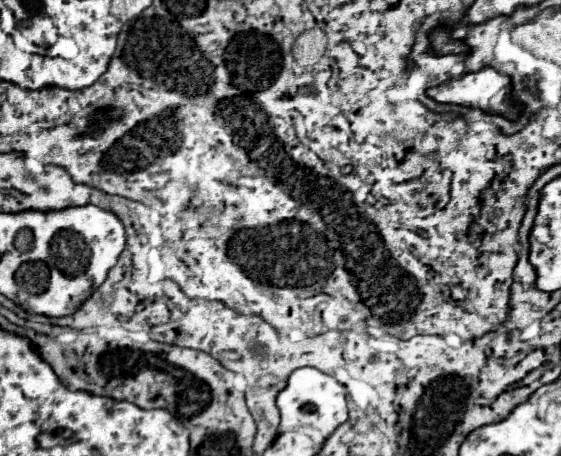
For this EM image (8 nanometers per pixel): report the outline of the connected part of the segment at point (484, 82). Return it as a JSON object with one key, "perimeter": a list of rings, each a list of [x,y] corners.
{"perimeter":[[[484,68],[480,72],[466,74],[464,78],[456,78],[448,84],[430,88],[428,94],[438,102],[446,102],[446,104],[454,102],[454,104],[464,104],[472,108],[484,108],[484,104],[508,84],[510,84],[508,76],[496,70]]]}

